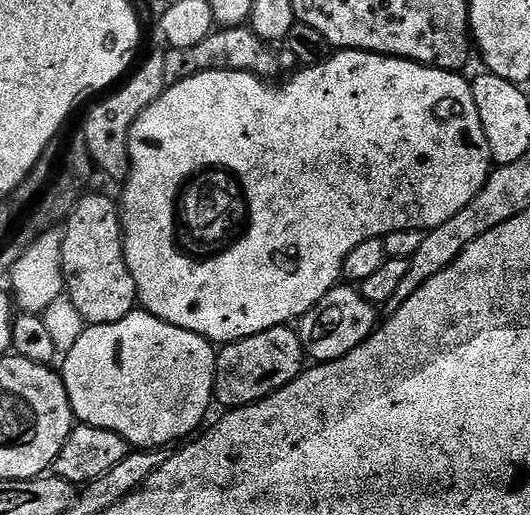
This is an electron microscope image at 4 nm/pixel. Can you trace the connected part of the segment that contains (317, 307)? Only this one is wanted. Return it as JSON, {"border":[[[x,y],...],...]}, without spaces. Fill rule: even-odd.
{"border":[[[338,283],[327,291],[327,295],[323,295],[323,299],[319,299],[319,303],[315,303],[311,307],[311,311],[300,318],[299,332],[301,335],[301,346],[305,348],[306,358],[313,363],[324,363],[327,361],[338,361],[343,355],[347,355],[351,351],[355,351],[355,347],[359,347],[378,328],[377,321],[378,310],[366,299],[361,293],[360,288],[354,287],[349,283]]]}

